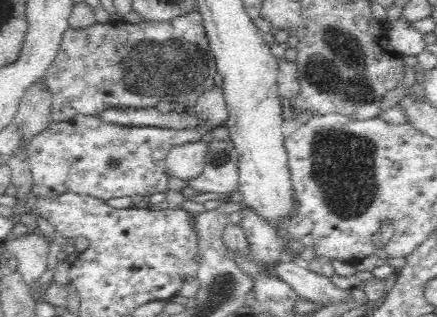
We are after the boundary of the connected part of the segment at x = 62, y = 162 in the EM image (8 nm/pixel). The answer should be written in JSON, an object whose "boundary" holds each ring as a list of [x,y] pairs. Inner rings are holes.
{"boundary":[[[213,86],[197,99],[191,108],[193,114],[201,120],[201,125],[195,129],[163,129],[162,127],[125,127],[103,121],[99,116],[75,115],[73,119],[62,122],[53,122],[49,129],[41,131],[31,139],[27,145],[27,158],[29,158],[30,172],[32,175],[31,195],[38,199],[53,197],[65,193],[91,196],[95,199],[109,201],[121,197],[134,195],[148,198],[153,193],[164,193],[169,190],[169,174],[166,167],[166,157],[174,147],[185,143],[199,141],[205,136],[206,131],[213,126],[223,124],[229,117],[225,94],[220,86]]]}

